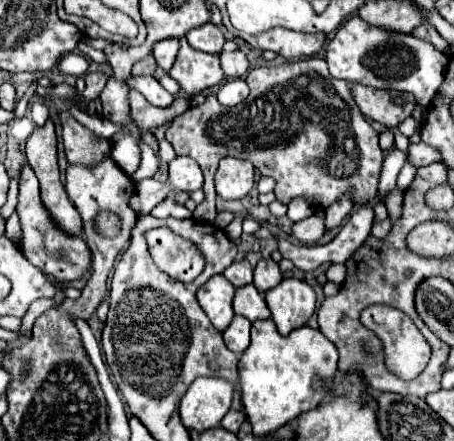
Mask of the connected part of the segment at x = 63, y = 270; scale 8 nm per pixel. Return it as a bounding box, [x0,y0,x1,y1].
[16,163,90,283]

